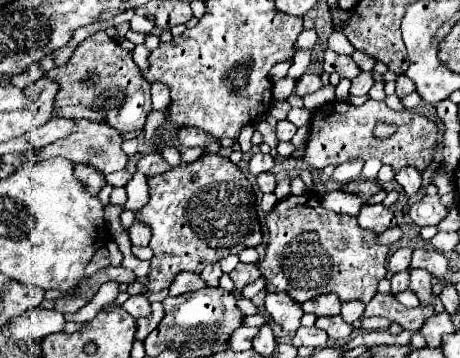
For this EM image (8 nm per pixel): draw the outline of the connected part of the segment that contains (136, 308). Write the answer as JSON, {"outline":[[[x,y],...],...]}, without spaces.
{"outline":[[[139,294],[139,296],[129,296],[129,300],[123,304],[123,308],[125,308],[133,318],[141,318],[141,316],[151,314],[149,300],[147,300],[147,296],[143,296],[143,294]]]}

